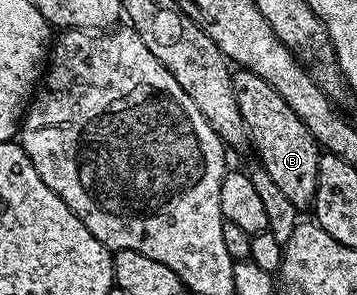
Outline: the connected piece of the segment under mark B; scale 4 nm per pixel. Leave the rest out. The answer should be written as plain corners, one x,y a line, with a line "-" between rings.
244,69
232,76
233,92
237,94
237,108
245,122
248,142
257,150
259,166
267,170
277,188
291,204
298,209
309,209
313,206
315,185
319,177
319,161
322,152
317,146
315,137
295,117
295,109
283,101
283,97
263,77

